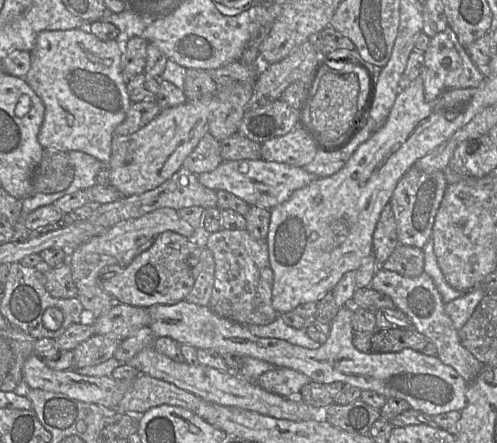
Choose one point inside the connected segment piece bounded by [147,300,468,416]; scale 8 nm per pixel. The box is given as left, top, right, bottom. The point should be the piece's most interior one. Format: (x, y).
(428, 385)

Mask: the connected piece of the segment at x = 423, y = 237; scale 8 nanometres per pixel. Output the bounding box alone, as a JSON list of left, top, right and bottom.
[390,166,447,248]

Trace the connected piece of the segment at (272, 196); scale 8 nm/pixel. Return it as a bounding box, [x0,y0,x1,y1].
[197,160,317,210]

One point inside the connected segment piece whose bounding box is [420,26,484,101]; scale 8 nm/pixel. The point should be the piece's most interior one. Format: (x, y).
(447, 66)

